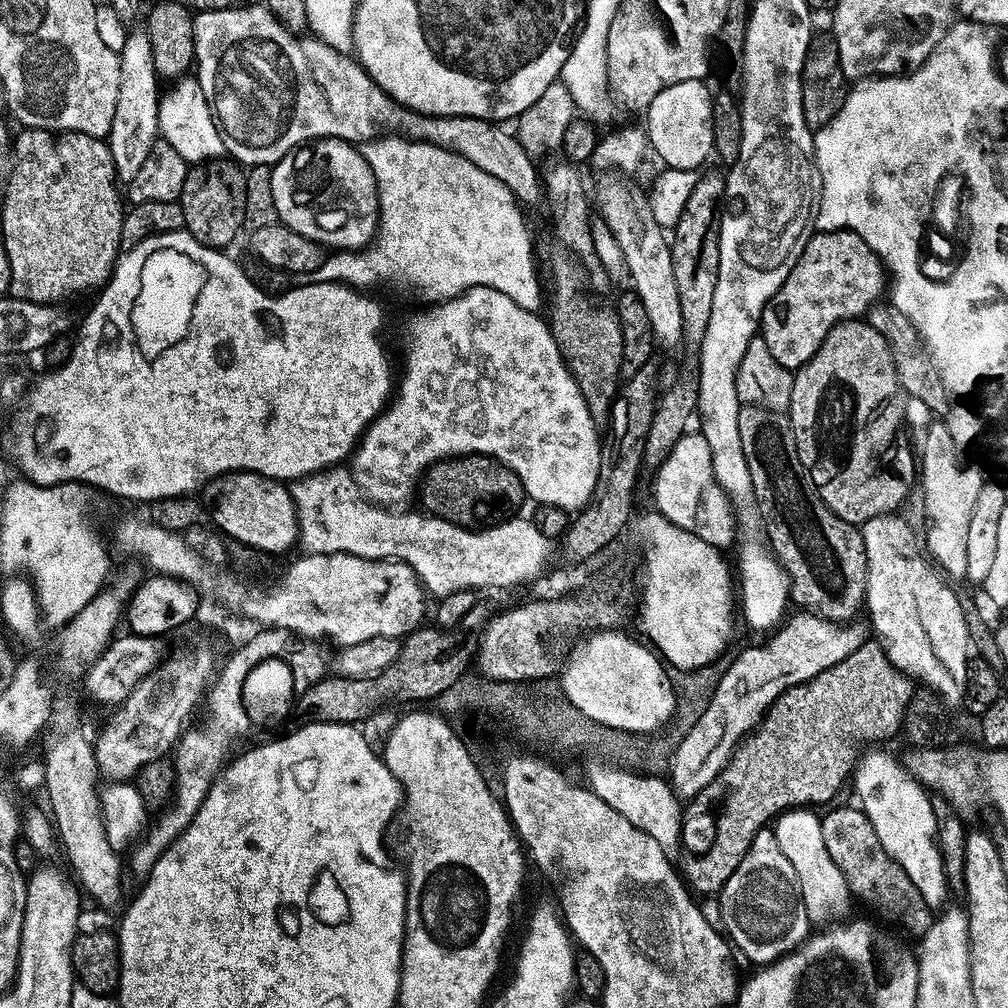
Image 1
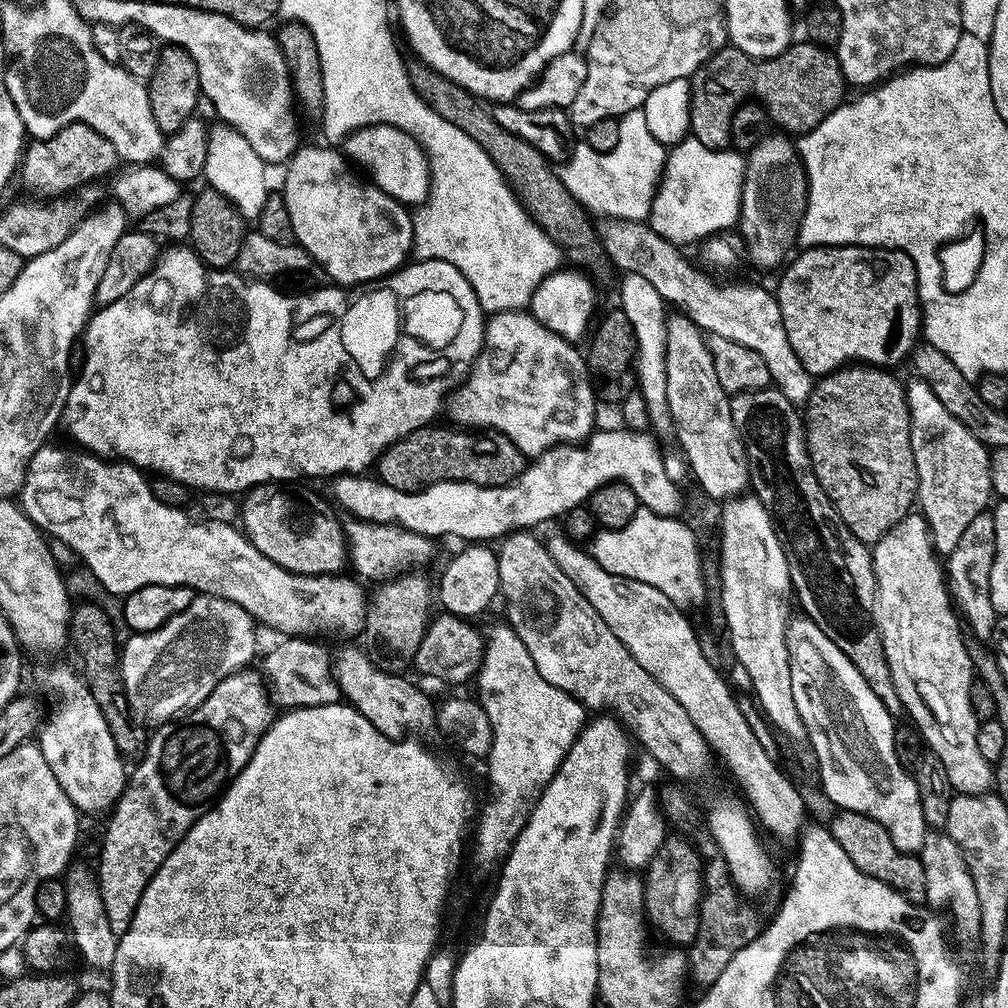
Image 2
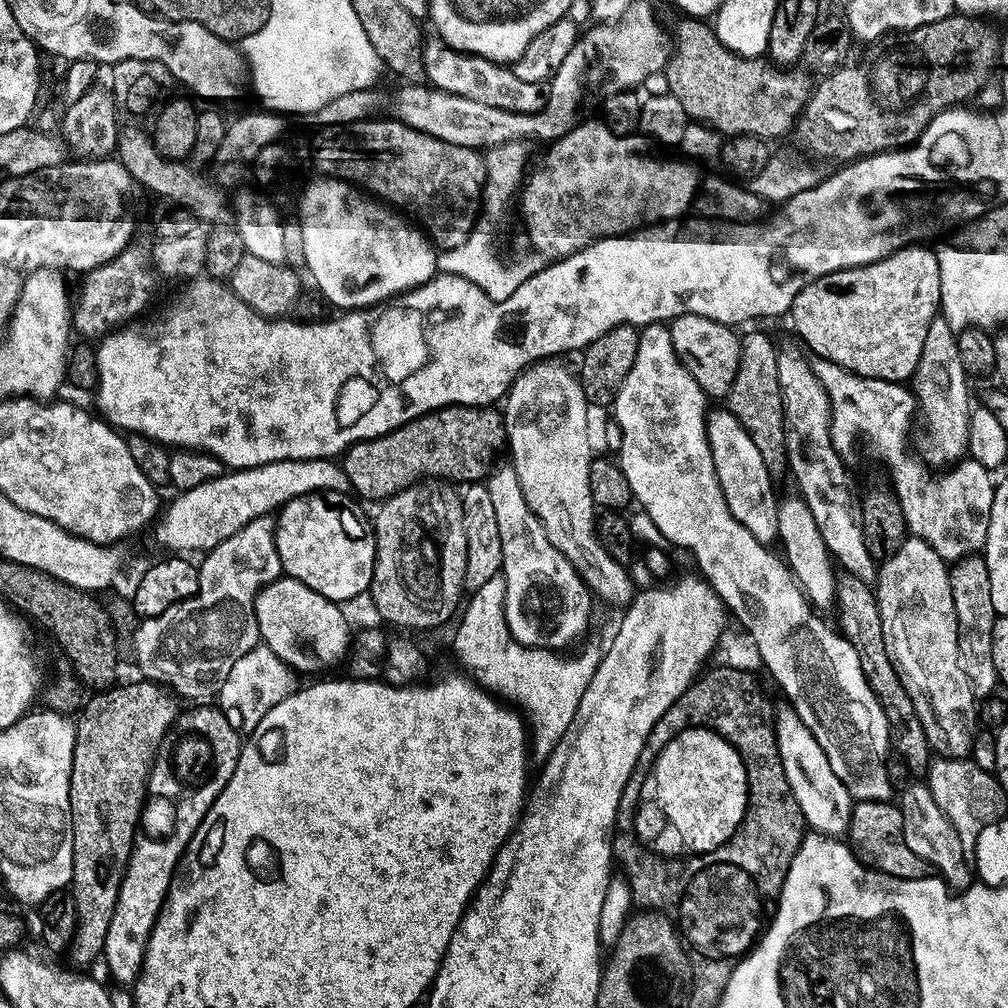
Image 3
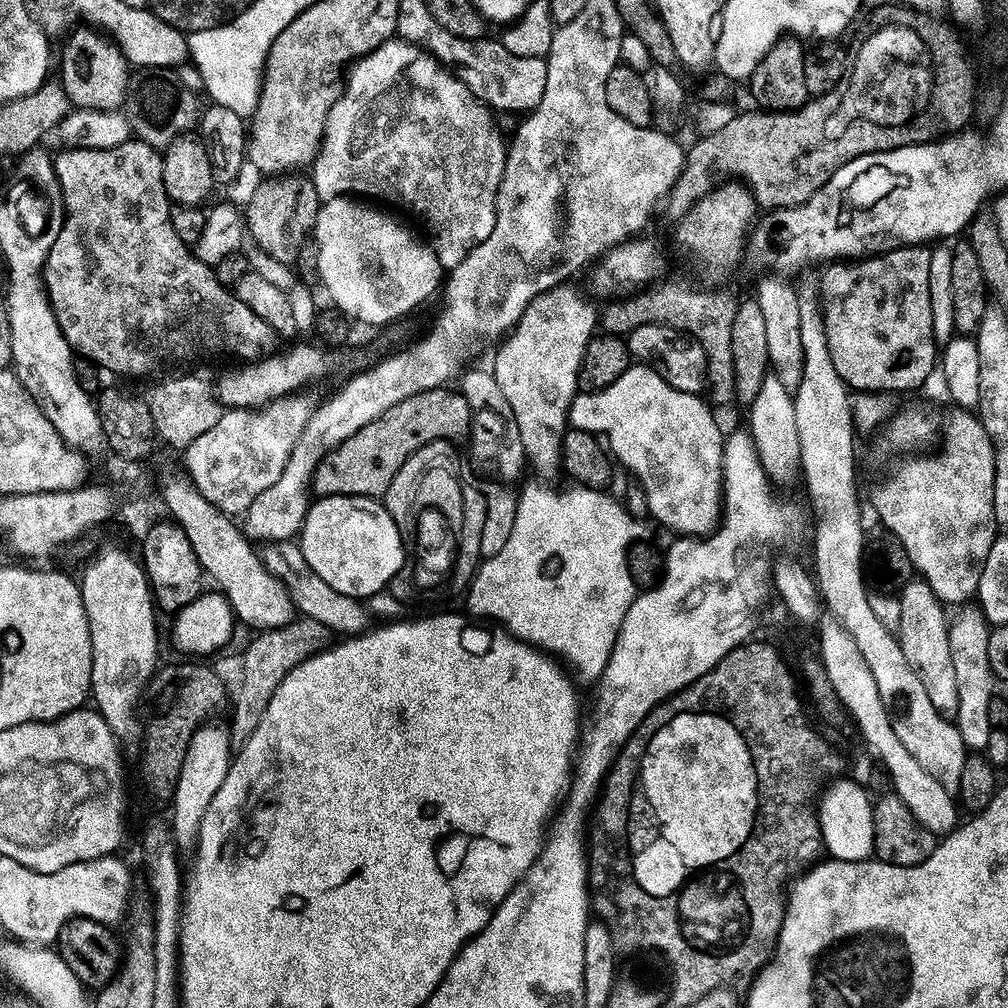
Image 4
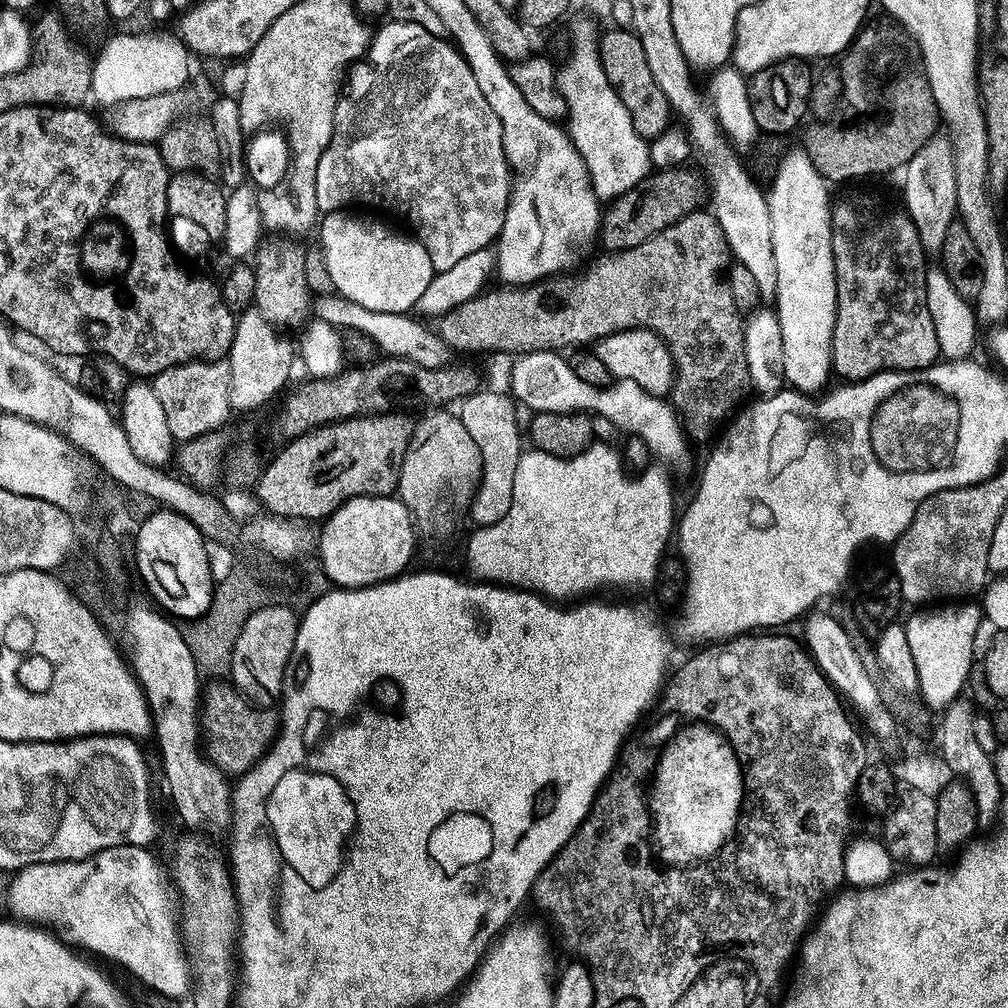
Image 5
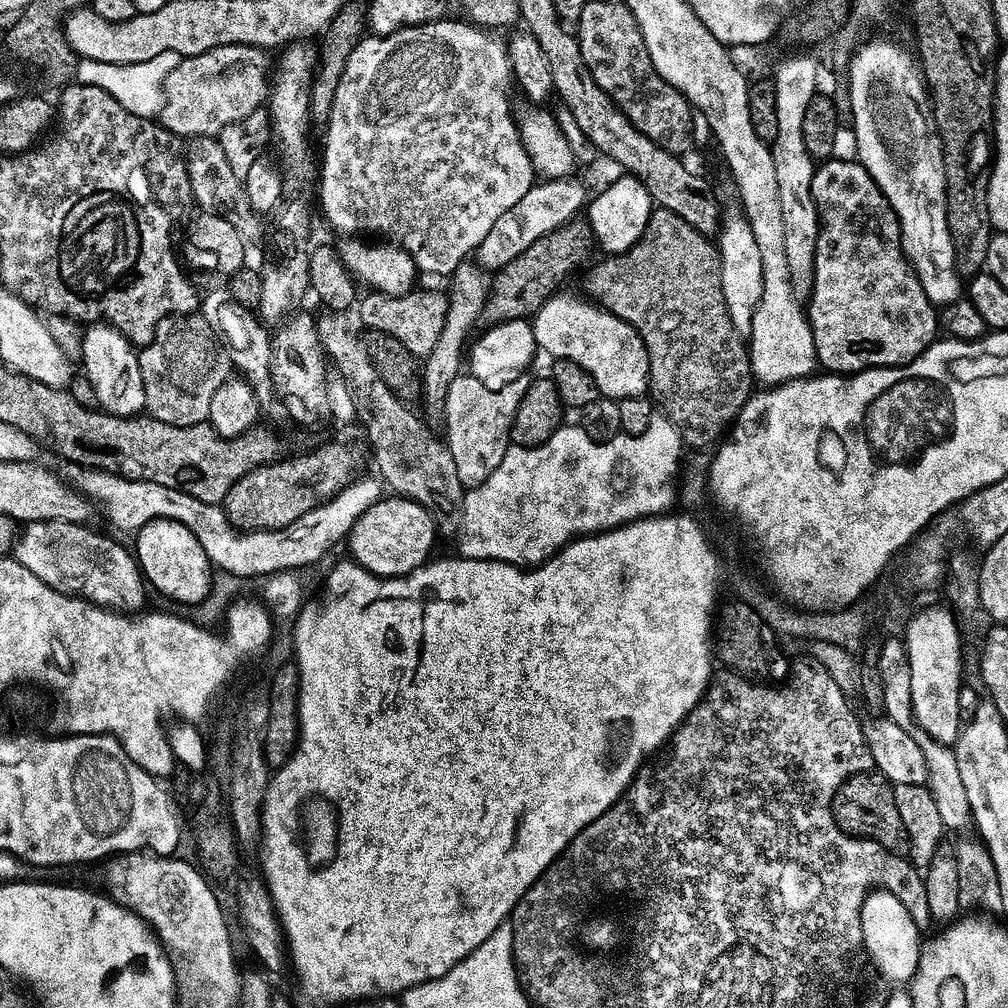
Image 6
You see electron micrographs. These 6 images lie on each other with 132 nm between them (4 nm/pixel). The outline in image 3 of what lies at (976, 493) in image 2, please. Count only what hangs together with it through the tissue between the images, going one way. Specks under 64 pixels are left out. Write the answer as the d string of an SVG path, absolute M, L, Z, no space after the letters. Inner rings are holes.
M938 316L926 330L925 345L910 381L920 419L924 422L918 454L929 467L945 467L959 461L967 453L972 409L968 383L970 378L958 352L955 329L942 316Z

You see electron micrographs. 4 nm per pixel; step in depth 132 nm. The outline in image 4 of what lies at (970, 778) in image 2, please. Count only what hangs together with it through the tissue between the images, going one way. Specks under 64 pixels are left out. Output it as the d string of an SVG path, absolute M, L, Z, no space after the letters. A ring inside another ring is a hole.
M913 578L899 589L902 616L895 631L902 646L902 654L906 654L906 662L910 662L910 670L918 674L918 682L926 686L926 695L934 702L934 710L944 717L955 717L958 710L958 692L954 682L954 662L950 662L950 642L948 641L949 617L944 617L945 605L932 593L925 580Z

